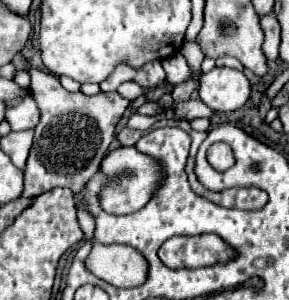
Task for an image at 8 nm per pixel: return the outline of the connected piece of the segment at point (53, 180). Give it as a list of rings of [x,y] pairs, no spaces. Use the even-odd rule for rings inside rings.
[[[29,69],[31,75],[31,97],[41,109],[41,121],[35,127],[33,147],[25,167],[25,189],[21,197],[37,197],[55,187],[69,187],[79,193],[87,179],[99,171],[99,163],[105,157],[109,143],[115,135],[115,125],[123,117],[129,101],[119,93],[97,93],[93,97],[79,93],[69,93],[61,87],[59,79],[51,73]],[[93,119],[95,127],[89,127]]]

